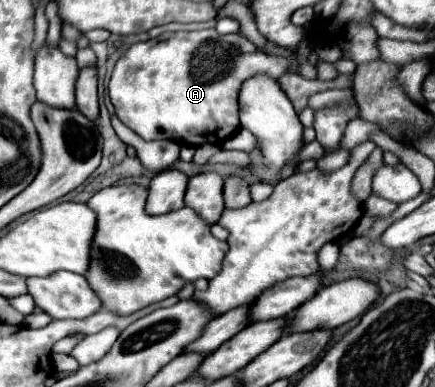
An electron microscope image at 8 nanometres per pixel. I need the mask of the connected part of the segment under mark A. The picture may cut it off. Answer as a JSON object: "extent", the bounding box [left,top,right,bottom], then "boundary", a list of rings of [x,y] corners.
{"extent":[108,29,288,147],"boundary":[[[216,29],[178,31],[132,45],[124,57],[118,59],[110,77],[108,93],[116,117],[146,141],[172,139],[194,147],[204,143],[220,145],[238,129],[238,93],[242,83],[256,75],[268,75],[276,79],[286,71],[288,63],[284,59],[258,53],[256,45],[242,33],[220,35]]]}

